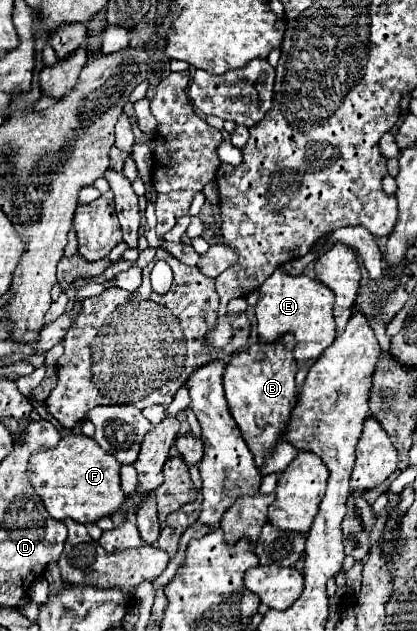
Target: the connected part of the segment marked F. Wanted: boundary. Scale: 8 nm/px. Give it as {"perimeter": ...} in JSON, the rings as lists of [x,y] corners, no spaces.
{"perimeter":[[[67,435],[59,439],[57,447],[39,449],[29,459],[29,477],[41,497],[47,513],[59,521],[75,519],[79,523],[95,523],[105,515],[113,515],[125,501],[125,493],[119,485],[121,463],[103,451],[93,437]]]}

